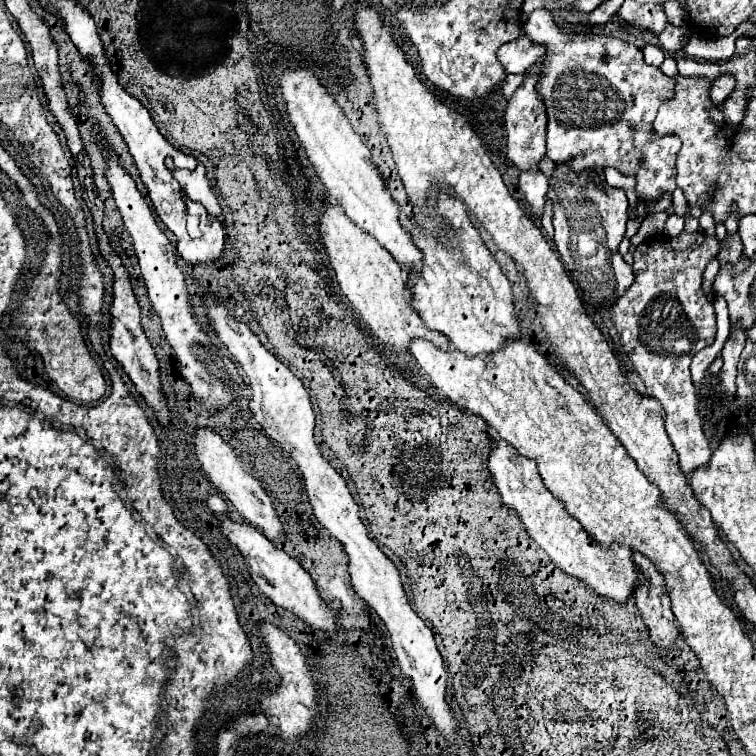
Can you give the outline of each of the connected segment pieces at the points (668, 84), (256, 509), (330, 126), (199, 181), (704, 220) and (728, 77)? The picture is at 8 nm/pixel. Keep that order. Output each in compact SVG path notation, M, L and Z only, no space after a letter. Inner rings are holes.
M541 8L535 10L525 22L525 34L537 44L545 44L545 64L537 86L539 96L547 106L547 156L553 162L569 162L573 172L583 172L595 166L617 168L625 176L637 178L637 196L645 202L657 200L665 192L675 190L675 156L681 148L677 136L657 136L653 132L653 120L659 106L673 96L673 78L665 76L659 68L645 64L643 52L629 42L611 36L581 36L563 32L555 26L551 12Z
M197 428L195 436L193 436L193 452L199 460L199 468L201 472L207 476L209 484L225 498L229 500L235 510L253 526L261 528L263 534L273 540L273 542L281 542L285 540L285 534L281 530L281 522L275 514L275 508L271 504L271 498L267 496L267 492L261 488L261 484L243 468L241 460L237 458L237 454L233 452L233 448L211 428Z
M285 70L279 78L279 90L287 106L289 122L293 124L293 130L323 186L359 228L375 236L377 242L389 250L399 264L413 268L417 274L421 270L421 252L417 252L415 244L409 242L409 234L399 224L399 206L393 202L379 170L369 162L369 148L351 128L347 116L327 94L325 86L321 86L321 82L309 70Z
M199 164L193 172L189 172L187 169L175 170L173 172L175 180L185 188L187 196L191 200L197 200L201 204L205 204L205 208L217 218L223 222L223 216L221 216L221 206L217 202L217 196L215 192L211 190L211 182L205 174L205 166Z
M704 211L699 218L699 229L708 236L715 235L715 222L710 211Z
M721 74L719 78L715 78L711 82L711 100L717 108L721 108L721 104L729 98L729 94L735 90L735 76L733 74Z

